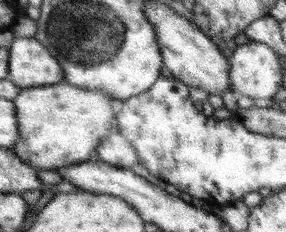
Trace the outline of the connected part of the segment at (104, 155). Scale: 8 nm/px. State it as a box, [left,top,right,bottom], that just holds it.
[93,131,138,168]

